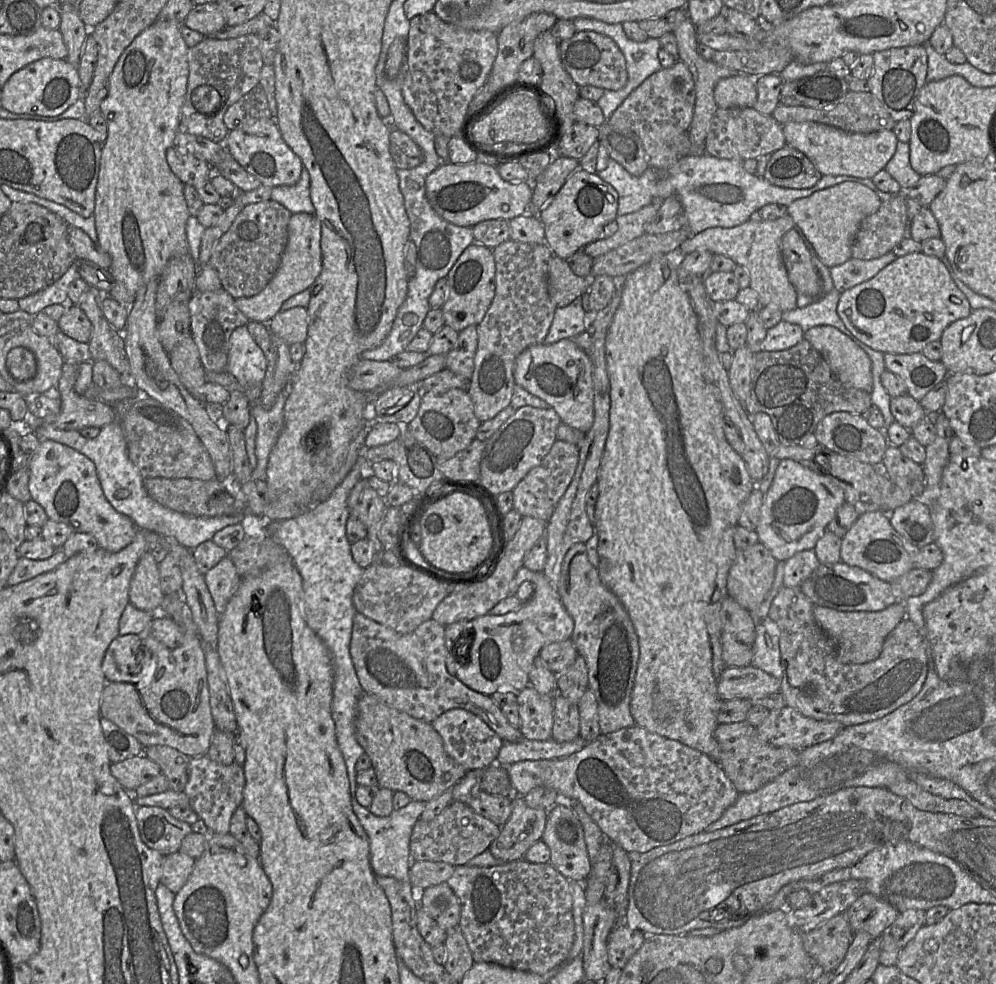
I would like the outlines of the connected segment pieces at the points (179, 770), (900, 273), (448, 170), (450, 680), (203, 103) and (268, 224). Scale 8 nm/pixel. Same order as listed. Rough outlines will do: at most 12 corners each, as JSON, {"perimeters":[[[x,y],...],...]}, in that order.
{"perimeters":[[[166,745],[143,747],[169,782],[184,792],[191,757]],[[897,257],[837,313],[882,353],[920,353],[972,308],[941,259]],[[442,163],[426,196],[472,228],[530,212],[532,186],[485,163]],[[356,612],[363,692],[428,723],[460,708],[523,738],[448,672],[445,627],[401,634]],[[256,35],[188,52],[179,132],[224,146],[264,65]],[[245,206],[208,265],[233,298],[262,291],[288,242],[292,213]]]}

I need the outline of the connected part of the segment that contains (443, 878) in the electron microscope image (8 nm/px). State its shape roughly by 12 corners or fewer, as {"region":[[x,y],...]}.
{"region":[[412,862],[409,882],[421,892],[447,882],[455,866]]}

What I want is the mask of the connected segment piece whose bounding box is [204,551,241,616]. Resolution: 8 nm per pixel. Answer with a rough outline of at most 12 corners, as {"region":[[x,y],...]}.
{"region":[[229,551],[204,574],[221,616],[241,580]]}

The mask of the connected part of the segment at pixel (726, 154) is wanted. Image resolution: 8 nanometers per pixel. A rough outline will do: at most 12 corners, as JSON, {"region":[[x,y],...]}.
{"region":[[753,107],[719,108],[708,155],[745,161],[786,145],[783,125]]}

